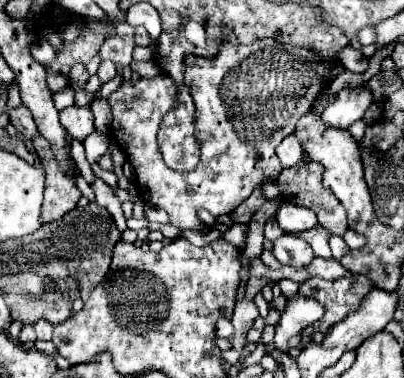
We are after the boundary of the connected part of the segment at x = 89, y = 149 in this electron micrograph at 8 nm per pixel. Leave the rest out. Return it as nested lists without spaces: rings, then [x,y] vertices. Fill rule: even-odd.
[[[92,132],[86,140],[84,140],[84,148],[86,148],[86,158],[90,164],[98,162],[106,152],[108,152],[108,144],[110,138],[102,132]]]

